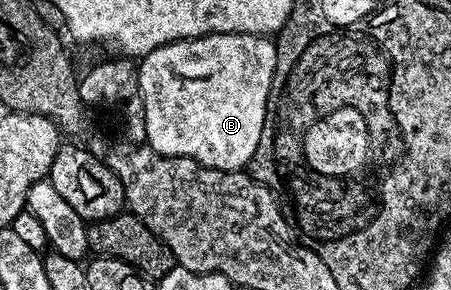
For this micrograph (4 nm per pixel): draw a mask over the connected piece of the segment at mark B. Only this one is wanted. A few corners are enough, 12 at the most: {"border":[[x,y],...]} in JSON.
{"border":[[210,32],[138,61],[146,143],[238,172],[275,40]]}

